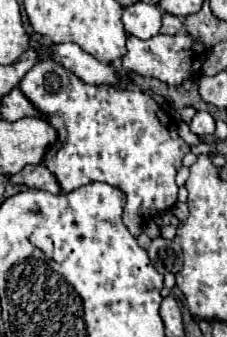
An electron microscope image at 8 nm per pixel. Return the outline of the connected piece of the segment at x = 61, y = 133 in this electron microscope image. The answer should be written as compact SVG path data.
M30 38L30 48L36 48L38 62L22 78L20 90L24 96L46 114L48 122L58 132L58 142L46 152L44 164L58 178L62 190L74 192L92 182L106 182L126 196L124 226L140 236L142 222L154 218L160 210L170 210L176 204L178 186L174 182L182 158L190 152L188 144L178 136L176 124L152 100L150 94L138 88L90 86L54 60L50 46Z

